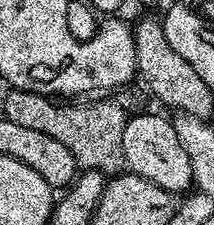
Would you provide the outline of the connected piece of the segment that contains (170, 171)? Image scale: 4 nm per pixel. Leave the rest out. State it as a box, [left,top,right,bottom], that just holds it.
[122,113,193,195]

